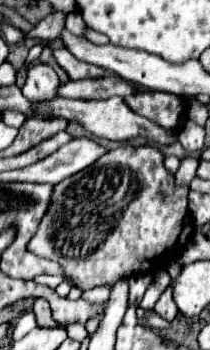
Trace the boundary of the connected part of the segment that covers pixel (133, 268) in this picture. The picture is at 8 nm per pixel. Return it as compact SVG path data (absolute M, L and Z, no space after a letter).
M145 145L145 147L119 147L119 149L113 149L113 151L107 151L91 167L87 167L87 169L83 169L83 171L79 171L79 173L75 173L75 175L71 175L71 177L67 177L67 179L63 179L61 183L55 185L51 207L49 207L47 215L43 217L37 233L29 241L29 251L33 251L39 257L57 261L65 269L65 273L77 281L79 289L83 289L83 291L91 289L95 285L115 283L115 281L125 279L125 277L135 275L135 273L155 273L157 269L167 267L179 255L183 245L193 235L193 221L191 221L191 215L189 215L189 209L187 209L187 193L189 193L187 187L175 187L173 185L173 175L163 167L163 153L159 149Z

